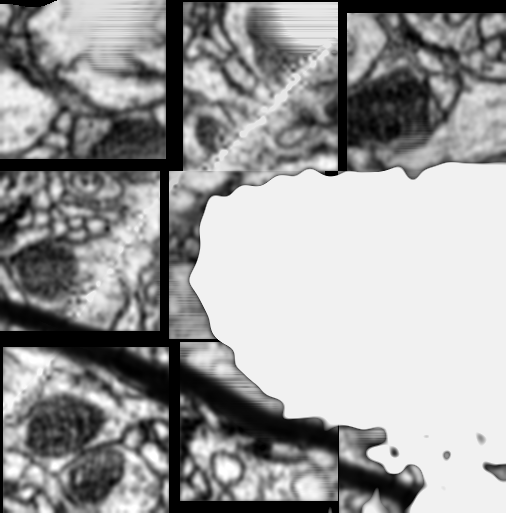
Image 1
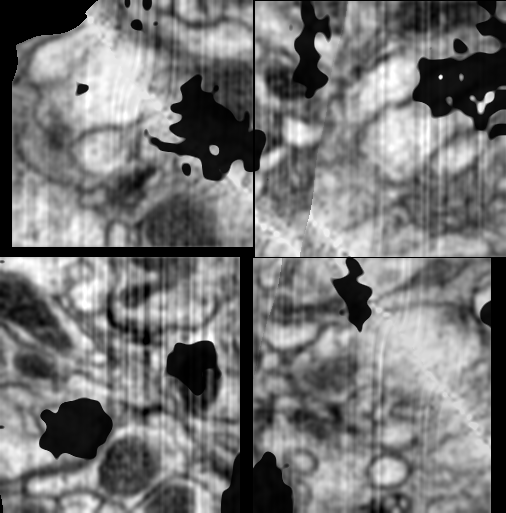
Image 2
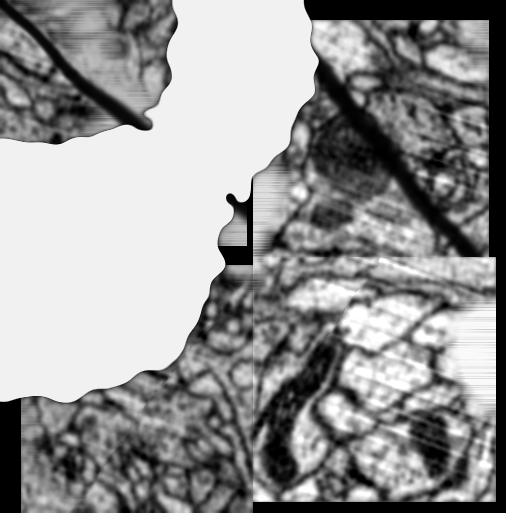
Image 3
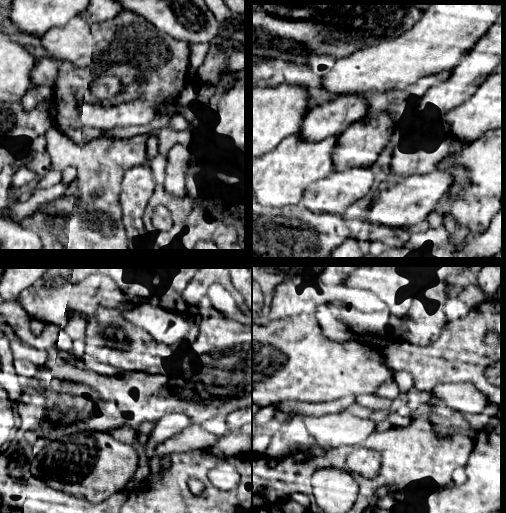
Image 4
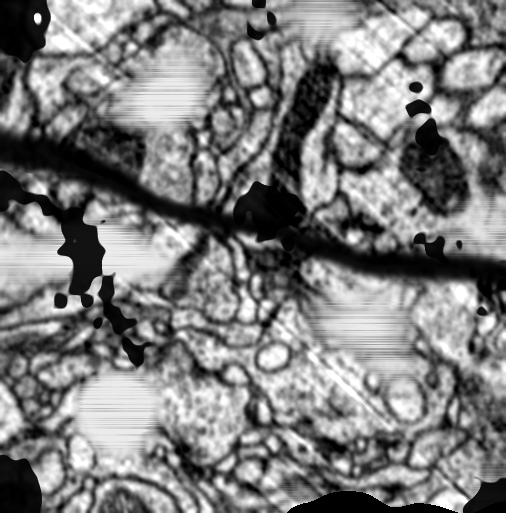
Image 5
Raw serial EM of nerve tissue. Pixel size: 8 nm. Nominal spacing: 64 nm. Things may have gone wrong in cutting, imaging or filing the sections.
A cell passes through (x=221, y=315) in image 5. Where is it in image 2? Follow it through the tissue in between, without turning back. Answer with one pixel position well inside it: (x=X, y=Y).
(x=210, y=379)

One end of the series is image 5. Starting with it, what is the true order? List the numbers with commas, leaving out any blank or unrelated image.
5, 3, 2, 1, 4

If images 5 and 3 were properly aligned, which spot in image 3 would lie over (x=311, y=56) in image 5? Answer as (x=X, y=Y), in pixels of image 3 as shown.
(x=303, y=353)

